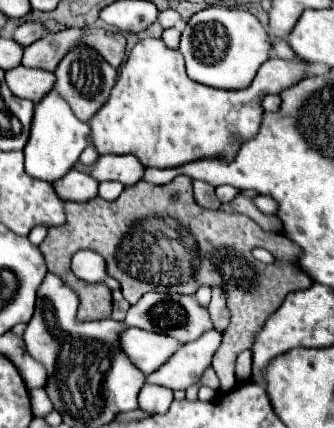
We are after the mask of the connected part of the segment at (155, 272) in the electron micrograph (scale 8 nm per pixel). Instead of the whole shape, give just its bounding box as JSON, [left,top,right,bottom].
[40,175,314,393]

